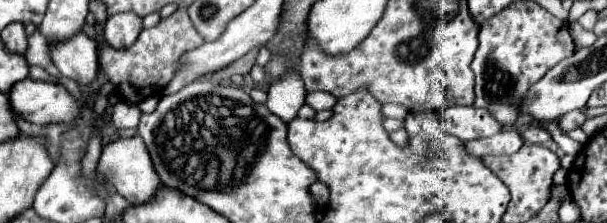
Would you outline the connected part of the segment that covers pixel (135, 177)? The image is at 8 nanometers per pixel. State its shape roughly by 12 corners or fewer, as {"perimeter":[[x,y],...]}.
{"perimeter":[[140,136],[102,146],[96,172],[130,204],[160,178]]}

